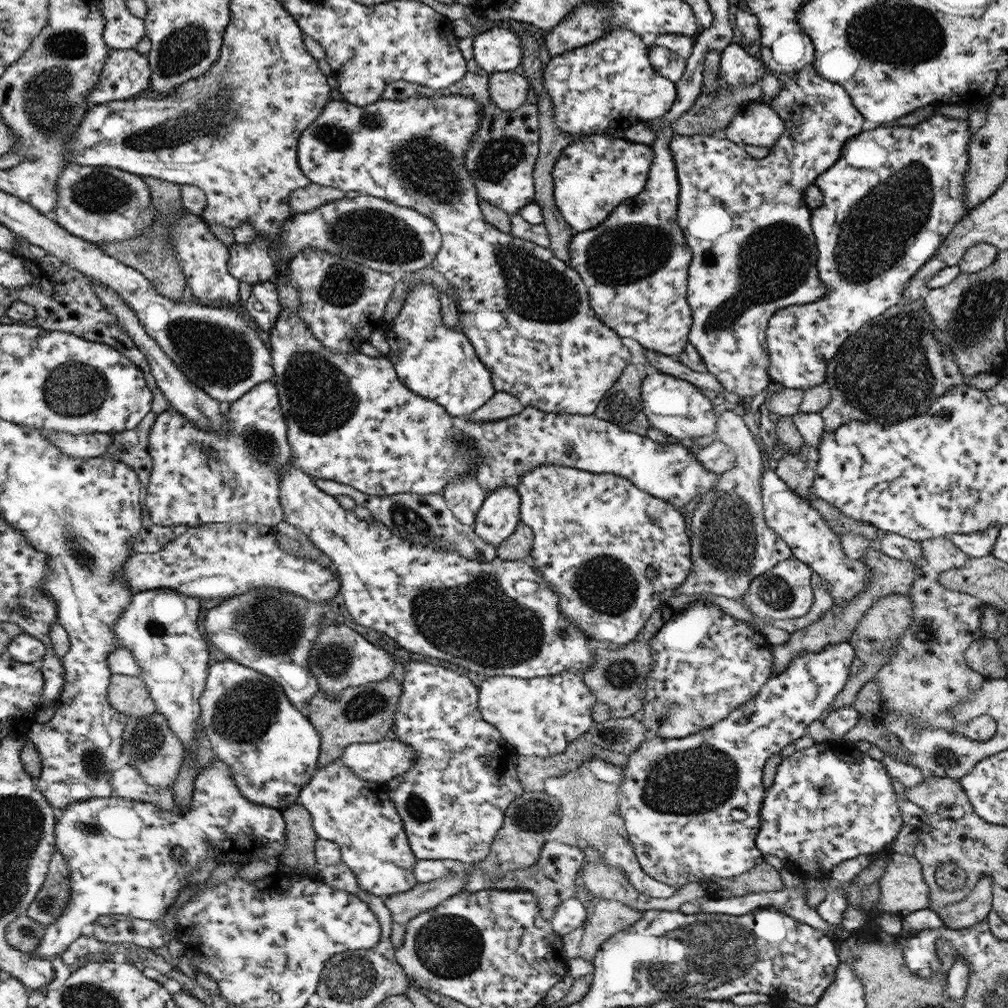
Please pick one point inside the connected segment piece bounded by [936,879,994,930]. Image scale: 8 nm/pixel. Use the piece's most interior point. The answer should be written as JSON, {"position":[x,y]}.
{"position":[975,907]}

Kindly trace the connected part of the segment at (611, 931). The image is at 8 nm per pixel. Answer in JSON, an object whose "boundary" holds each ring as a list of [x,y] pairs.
{"boundary":[[[599,899],[590,909],[588,924],[583,925],[584,935],[578,947],[578,957],[592,961],[608,938],[626,930],[642,918],[643,911],[624,903]]]}

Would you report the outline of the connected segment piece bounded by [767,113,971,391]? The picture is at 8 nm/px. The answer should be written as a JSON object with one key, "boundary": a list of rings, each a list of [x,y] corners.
{"boundary":[[[934,113],[926,120],[914,125],[913,127],[901,127],[898,124],[888,126],[867,126],[858,136],[852,137],[844,142],[841,148],[841,155],[836,162],[822,172],[822,176],[816,177],[817,188],[824,193],[822,206],[812,210],[812,228],[815,232],[817,247],[817,269],[820,280],[827,288],[827,295],[818,302],[812,302],[802,306],[782,308],[776,312],[770,320],[770,326],[767,327],[767,345],[769,348],[769,376],[771,380],[781,384],[786,388],[810,390],[826,380],[827,364],[836,356],[838,349],[844,344],[844,341],[854,334],[864,324],[877,318],[888,311],[888,308],[899,304],[903,298],[903,292],[909,280],[936,254],[942,242],[952,229],[962,221],[962,218],[968,214],[968,208],[964,204],[964,175],[969,163],[968,147],[971,141],[971,132],[969,131],[969,122],[964,119],[954,119]]]}

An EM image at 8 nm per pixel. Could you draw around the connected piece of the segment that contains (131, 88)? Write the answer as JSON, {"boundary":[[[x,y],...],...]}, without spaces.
{"boundary":[[[111,48],[102,70],[99,84],[91,91],[88,101],[92,105],[131,99],[148,88],[150,60],[136,49]]]}

